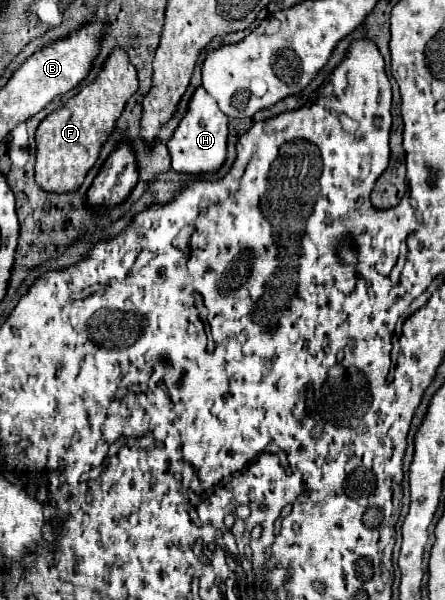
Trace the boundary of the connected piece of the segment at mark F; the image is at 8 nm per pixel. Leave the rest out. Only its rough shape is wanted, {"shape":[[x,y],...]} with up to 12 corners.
{"shape":[[124,51],[36,131],[36,183],[78,191],[138,77]]}

